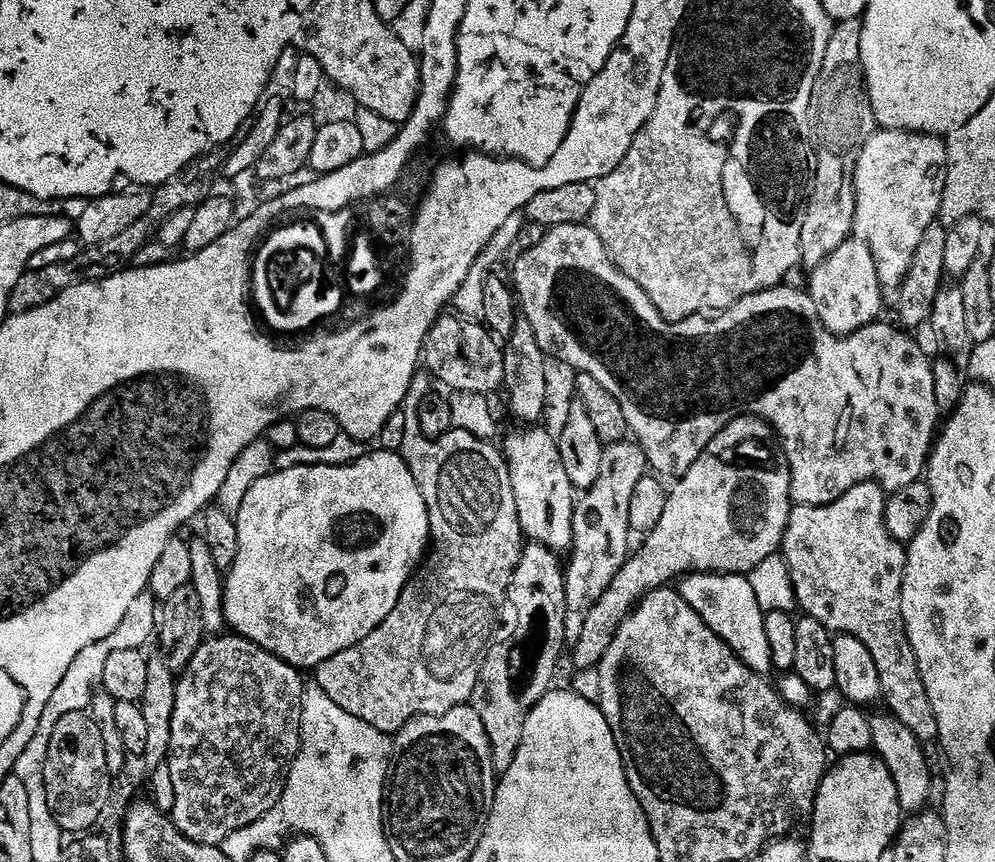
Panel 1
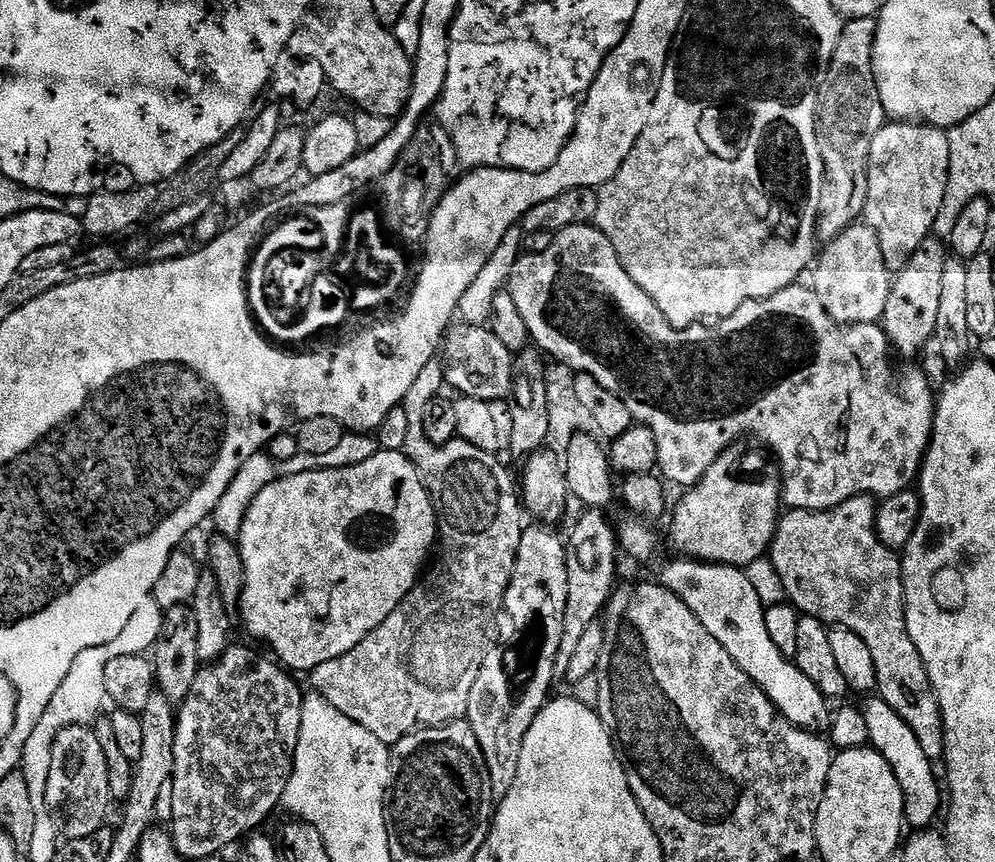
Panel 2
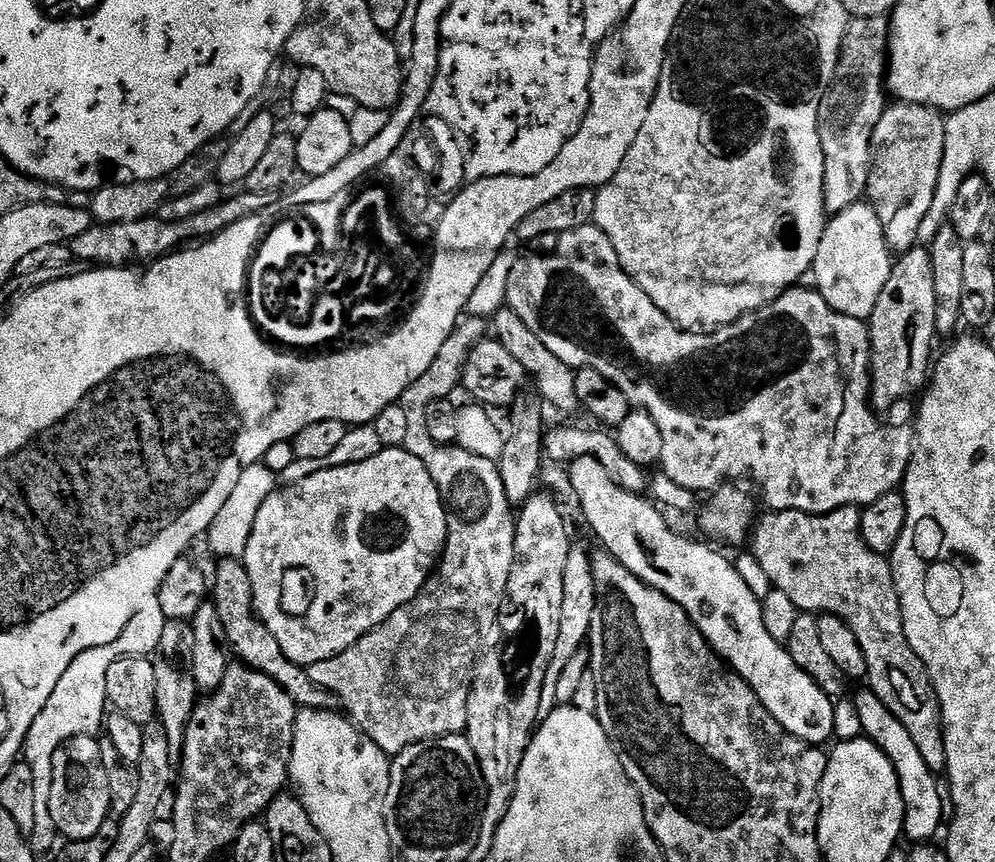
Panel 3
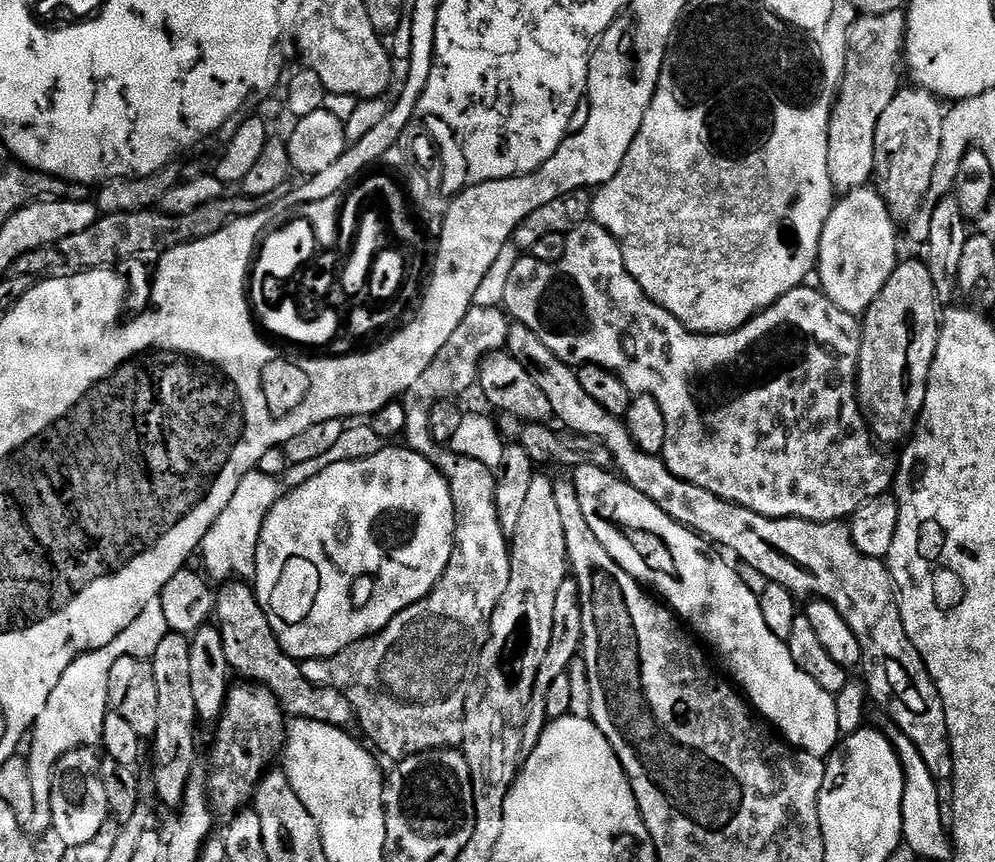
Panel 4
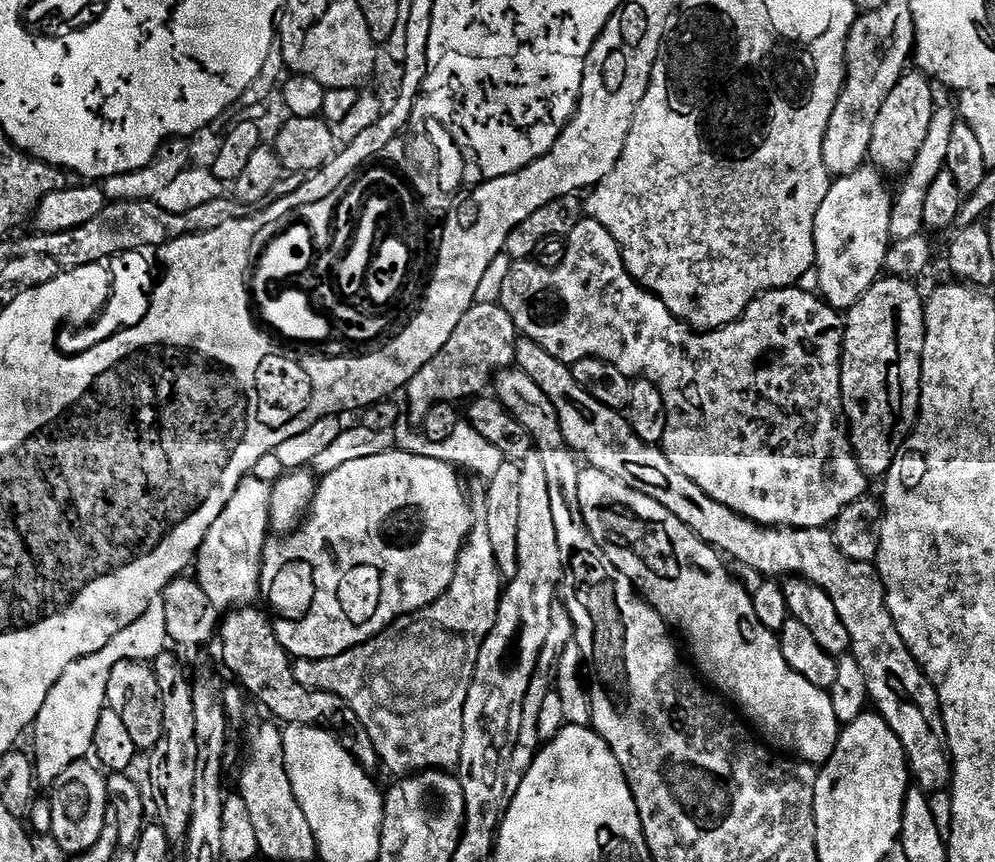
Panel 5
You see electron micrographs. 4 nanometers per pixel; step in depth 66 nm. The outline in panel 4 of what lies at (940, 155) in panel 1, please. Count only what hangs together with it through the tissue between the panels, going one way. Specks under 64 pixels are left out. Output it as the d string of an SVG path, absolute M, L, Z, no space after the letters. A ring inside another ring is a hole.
M904 86L890 106L882 110L882 118L878 118L874 134L874 184L896 222L914 215L920 208L920 200L922 204L928 195L940 153L944 113L941 101L925 88Z

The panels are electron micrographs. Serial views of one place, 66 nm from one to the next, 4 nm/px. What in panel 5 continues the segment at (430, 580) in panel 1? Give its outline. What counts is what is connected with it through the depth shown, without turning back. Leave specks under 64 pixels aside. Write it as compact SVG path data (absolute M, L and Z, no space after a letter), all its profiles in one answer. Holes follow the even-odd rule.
M473 304L470 310L454 326L454 334L450 334L450 342L414 374L414 378L404 389L406 395L406 416L423 425L426 414L434 405L442 403L459 403L465 394L468 398L481 395L487 385L493 383L497 372L511 368L516 362L516 341L518 333L510 314L501 304ZM483 522L473 523L468 542L460 551L454 578L442 598L416 612L399 616L373 640L367 640L365 644L359 644L334 658L296 660L292 665L294 678L315 692L338 694L338 698L345 700L350 710L358 714L362 726L366 726L383 767L388 767L393 777L403 778L429 770L455 769L462 754L466 698L470 694L474 670L478 666L478 654L498 618L501 595L502 577L494 558L490 530L486 530Z

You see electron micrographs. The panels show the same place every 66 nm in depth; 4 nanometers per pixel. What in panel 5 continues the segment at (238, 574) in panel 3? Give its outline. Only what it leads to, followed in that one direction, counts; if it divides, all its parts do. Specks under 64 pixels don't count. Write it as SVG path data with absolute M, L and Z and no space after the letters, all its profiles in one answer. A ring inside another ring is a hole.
M249 606L229 611L218 625L220 656L224 659L225 666L236 675L235 683L249 697L252 695L270 715L277 716L272 718L281 725L310 724L325 728L369 774L375 773L375 768L379 769L382 761L358 714L354 714L347 702L338 698L338 694L315 692L312 688L302 686L302 682L294 678L293 657L289 656L288 651L278 642L269 613L259 612L258 609L259 607Z

